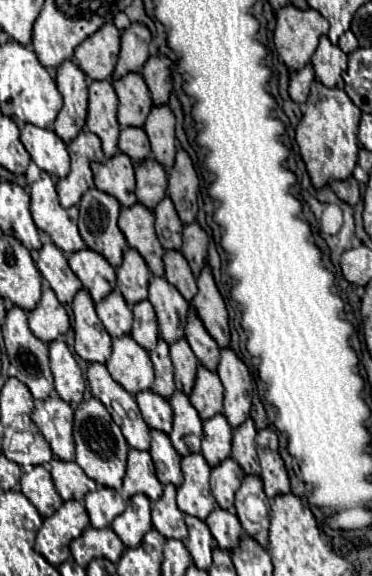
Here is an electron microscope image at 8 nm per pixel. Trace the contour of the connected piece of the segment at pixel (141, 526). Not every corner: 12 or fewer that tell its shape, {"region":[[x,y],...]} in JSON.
{"region":[[130,499],[132,507],[112,521],[124,547],[140,545],[152,529],[150,501]]}

